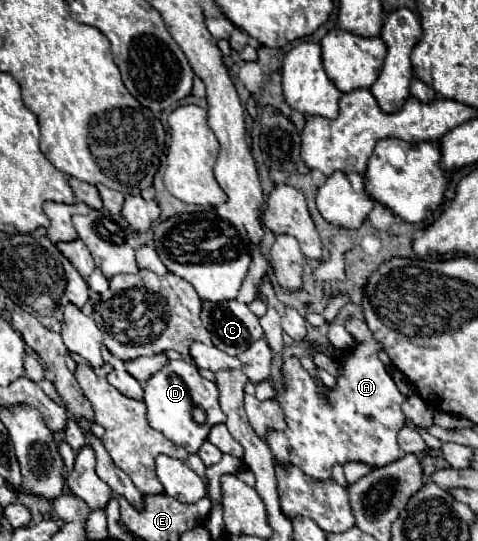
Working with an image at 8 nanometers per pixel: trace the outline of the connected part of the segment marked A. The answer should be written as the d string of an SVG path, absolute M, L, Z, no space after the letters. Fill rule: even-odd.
M348 319L344 327L354 335L354 339L360 341L360 345L340 361L338 387L326 387L324 393L296 357L288 359L284 363L286 385L276 395L276 401L284 409L288 429L284 433L268 433L268 445L278 463L298 465L302 471L306 471L306 475L320 481L332 477L334 463L344 465L346 461L364 461L376 467L384 467L402 455L396 443L396 435L406 421L402 415L404 397L378 359L382 345L374 339L364 321Z

